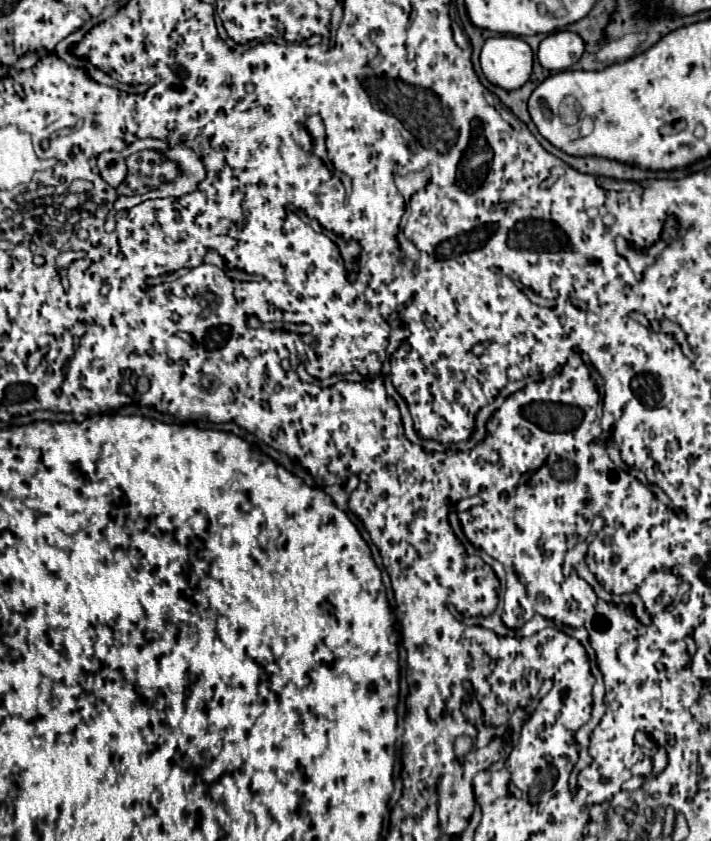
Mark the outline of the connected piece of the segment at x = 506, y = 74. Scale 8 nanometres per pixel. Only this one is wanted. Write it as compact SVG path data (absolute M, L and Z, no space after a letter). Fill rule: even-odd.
M500 35L484 43L480 65L490 83L502 89L518 89L532 73L534 53L520 37Z

